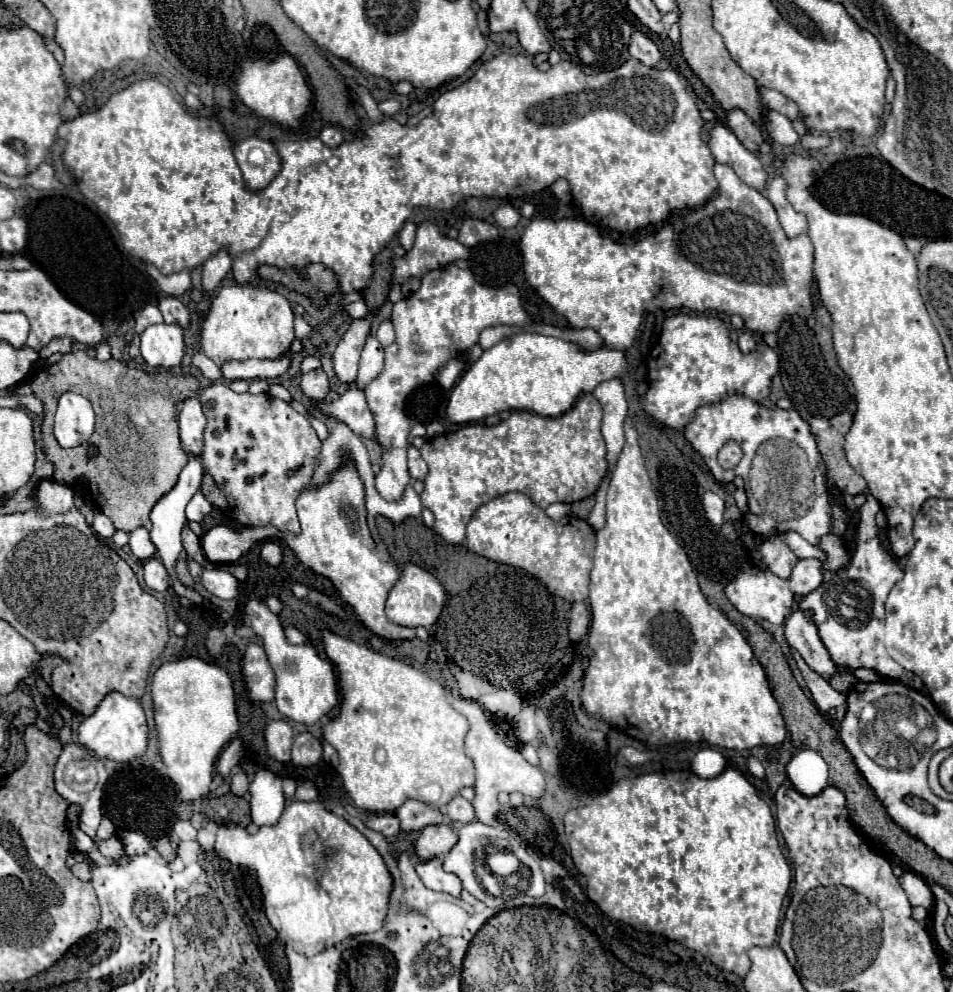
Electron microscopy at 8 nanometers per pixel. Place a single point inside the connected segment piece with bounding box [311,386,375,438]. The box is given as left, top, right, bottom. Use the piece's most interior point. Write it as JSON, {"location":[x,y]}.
{"location":[351,408]}

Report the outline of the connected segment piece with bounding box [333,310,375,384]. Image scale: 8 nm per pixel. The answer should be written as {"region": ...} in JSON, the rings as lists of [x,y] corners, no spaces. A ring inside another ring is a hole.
{"region":[[[369,310],[365,318],[353,320],[347,332],[337,342],[337,348],[333,352],[333,370],[343,384],[353,384],[357,378],[359,354],[365,346],[373,320],[375,320],[375,310]]]}

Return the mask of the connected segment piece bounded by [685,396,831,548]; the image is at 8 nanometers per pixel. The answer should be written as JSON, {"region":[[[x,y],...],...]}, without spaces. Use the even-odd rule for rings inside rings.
{"region":[[[727,396],[719,404],[699,408],[685,430],[685,438],[701,454],[717,482],[731,482],[735,476],[745,480],[749,500],[749,514],[745,516],[747,532],[743,536],[745,548],[753,548],[763,538],[789,530],[799,532],[811,544],[817,544],[823,534],[831,532],[827,468],[809,424],[795,408],[763,408],[747,398],[729,400]],[[729,440],[739,442],[745,456],[733,470],[723,470],[717,464],[717,454]]]}

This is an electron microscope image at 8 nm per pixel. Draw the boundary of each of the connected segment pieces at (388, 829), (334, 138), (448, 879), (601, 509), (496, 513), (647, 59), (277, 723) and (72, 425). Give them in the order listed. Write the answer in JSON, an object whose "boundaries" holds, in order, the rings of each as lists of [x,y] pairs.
{"boundaries":[[[[381,814],[381,816],[363,816],[363,822],[385,834],[385,836],[397,836],[401,832],[401,824],[399,824],[399,818],[395,814]]],[[[325,126],[325,128],[319,132],[319,138],[321,138],[321,142],[323,142],[325,146],[329,146],[329,148],[335,148],[335,146],[339,146],[339,144],[343,142],[343,134],[341,134],[341,130],[335,128],[335,126]]],[[[431,858],[431,860],[419,860],[415,864],[415,870],[421,878],[421,882],[437,892],[447,892],[451,896],[459,896],[461,894],[461,882],[459,878],[455,878],[453,874],[447,874],[441,868],[439,858]]],[[[597,502],[595,508],[591,510],[587,522],[595,528],[595,530],[601,530],[605,526],[605,504],[603,502]]],[[[511,492],[481,506],[467,524],[467,548],[493,562],[537,576],[551,594],[567,602],[585,602],[595,552],[595,530],[581,518],[551,520],[525,494]]],[[[633,30],[631,38],[629,38],[629,54],[647,66],[655,66],[661,60],[661,52],[655,46],[655,42],[649,40],[639,30]]],[[[273,720],[265,728],[265,742],[267,742],[267,752],[275,760],[279,760],[279,762],[289,762],[291,760],[293,730],[285,720]]],[[[65,392],[59,398],[55,414],[55,438],[63,448],[73,448],[87,442],[93,434],[95,414],[91,402],[79,394]]]]}

